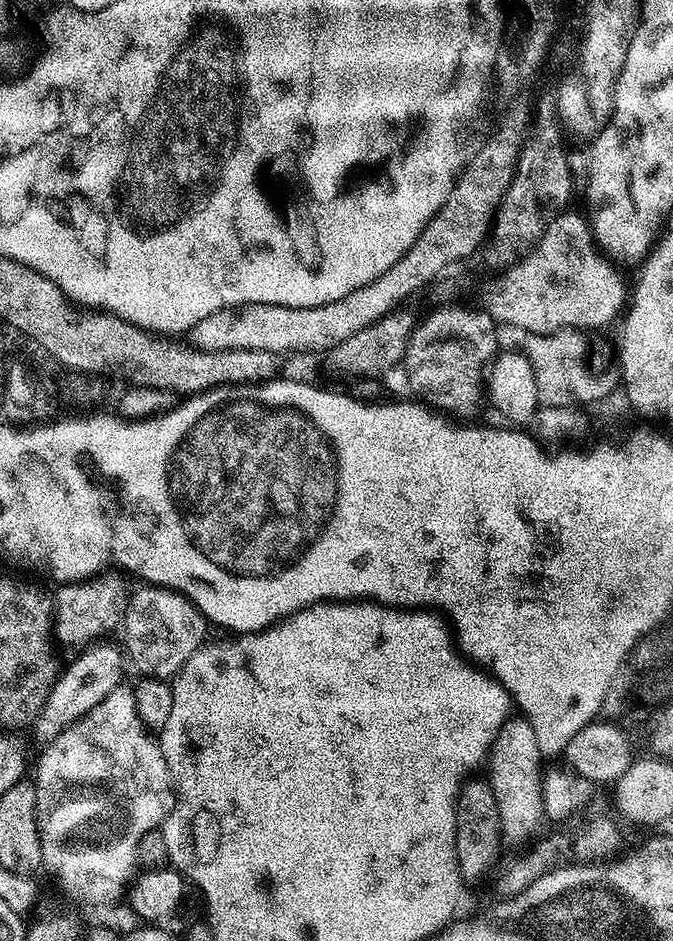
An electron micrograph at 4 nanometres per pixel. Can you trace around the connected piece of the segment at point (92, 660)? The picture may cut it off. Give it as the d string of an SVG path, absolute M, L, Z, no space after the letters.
M98 642L85 647L64 672L57 675L57 680L52 684L47 694L43 708L33 720L30 731L33 732L39 747L45 748L75 721L80 720L89 713L94 706L98 706L104 698L121 685L122 668L126 666L123 651L106 642Z

